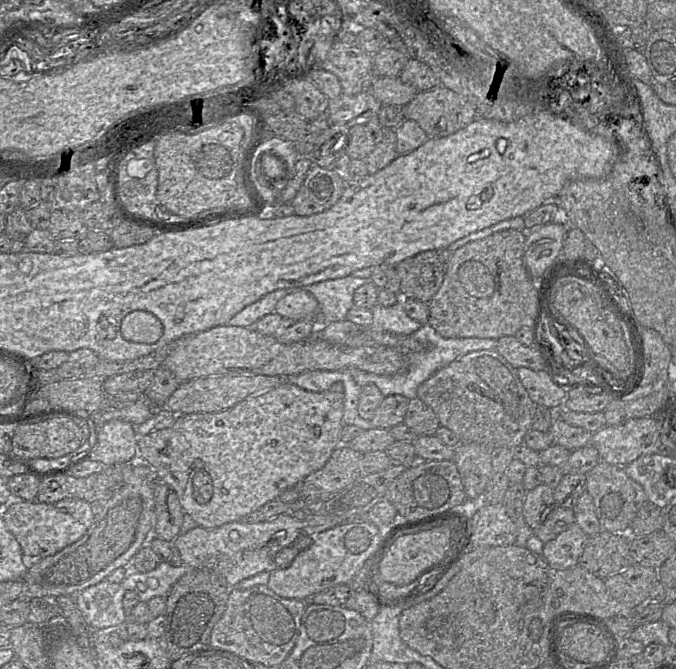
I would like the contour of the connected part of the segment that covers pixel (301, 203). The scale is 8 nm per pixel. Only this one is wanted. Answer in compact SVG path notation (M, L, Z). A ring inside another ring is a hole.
M312 165L291 201L294 214L309 216L332 207L342 196L346 183L330 168Z

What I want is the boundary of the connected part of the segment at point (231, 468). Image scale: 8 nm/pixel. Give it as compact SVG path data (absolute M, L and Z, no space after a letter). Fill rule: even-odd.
M284 381L278 387L248 396L231 408L221 412L177 414L175 422L169 428L138 436L138 459L153 468L159 479L176 493L184 512L192 517L197 526L212 529L226 523L241 521L266 503L278 499L285 489L298 485L308 475L323 468L333 451L339 445L342 445L340 435L344 426L342 421L343 409L344 386L342 382L334 383L324 392L315 393Z

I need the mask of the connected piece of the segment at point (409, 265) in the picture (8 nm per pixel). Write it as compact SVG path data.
M447 248L428 250L398 263L395 270L400 281L401 297L428 303L442 284L448 260L452 253Z

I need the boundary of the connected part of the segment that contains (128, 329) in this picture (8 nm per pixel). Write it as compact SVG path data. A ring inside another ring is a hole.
M135 310L121 321L120 332L122 337L130 342L152 344L163 334L163 324L154 314Z

